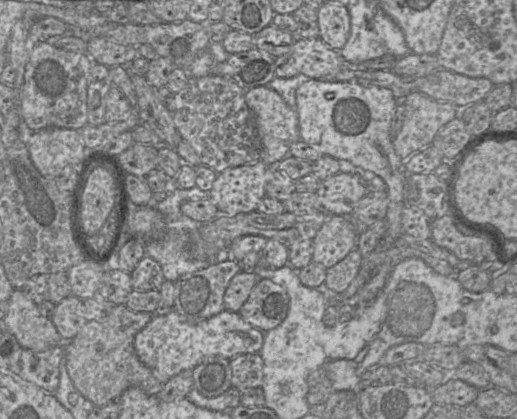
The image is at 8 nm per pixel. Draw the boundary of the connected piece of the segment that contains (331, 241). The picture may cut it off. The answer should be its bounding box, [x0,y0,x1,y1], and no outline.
[312,216,357,269]

